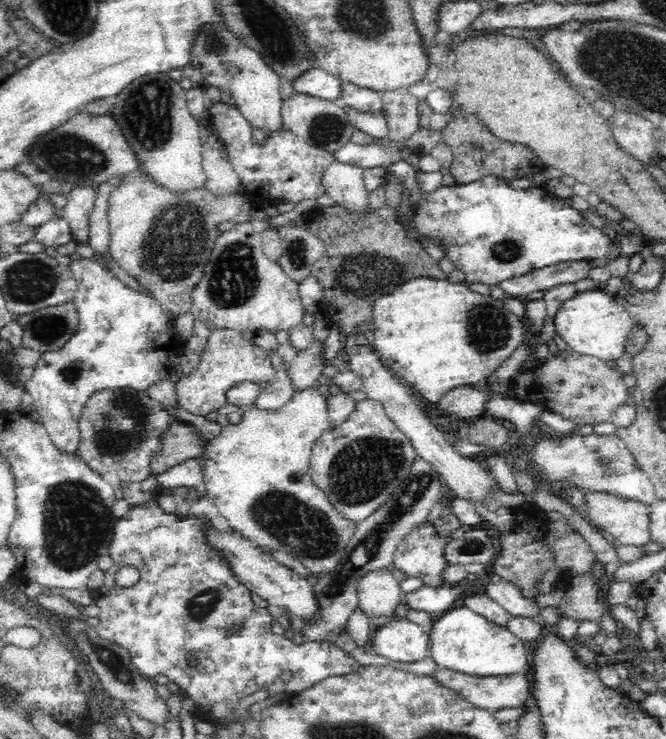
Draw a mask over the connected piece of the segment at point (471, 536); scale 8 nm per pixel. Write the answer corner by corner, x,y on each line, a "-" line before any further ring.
482,527
473,528
460,539
450,539
443,548
448,564
493,563
500,552
499,538

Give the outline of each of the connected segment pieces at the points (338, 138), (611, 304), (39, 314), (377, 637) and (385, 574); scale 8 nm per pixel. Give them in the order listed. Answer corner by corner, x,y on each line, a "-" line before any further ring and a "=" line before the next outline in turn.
294,92
290,98
281,102
281,114
284,129
331,153
348,144
354,132
353,124
346,114
346,104
341,98
336,101
326,101
309,94
=
600,287
585,292
576,292
572,298
562,304
554,322
555,333
572,348
572,351
605,361
615,361
625,354
626,342
634,326
622,301
=
66,302
61,306
48,306
41,308
41,310
34,310
34,312
30,312
30,314
15,317
14,320
24,327
25,332
21,346
42,354
59,350
62,346
66,345
66,342
68,342
70,338
78,334
80,314
74,302
=
406,617
394,619
374,633
372,650
392,662
420,662
430,656
430,635
=
387,569
372,571
358,582
360,607
368,616
392,617
404,593
400,582

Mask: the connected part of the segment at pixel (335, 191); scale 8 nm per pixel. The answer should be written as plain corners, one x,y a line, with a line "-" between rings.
332,160
321,179
325,194
333,198
337,205
347,207
348,212
362,214
372,210
366,200
369,190
363,181
363,169
359,166

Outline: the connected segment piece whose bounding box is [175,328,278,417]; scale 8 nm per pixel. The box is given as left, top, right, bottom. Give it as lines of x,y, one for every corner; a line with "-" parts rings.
214,329
204,346
202,360
194,372
180,375
182,378
176,382
177,408
182,408
206,416
208,412
217,411
225,406
227,392
236,384
249,381
258,384
270,382
276,378
278,372
273,367
270,356
254,343
253,336
240,333
233,329

